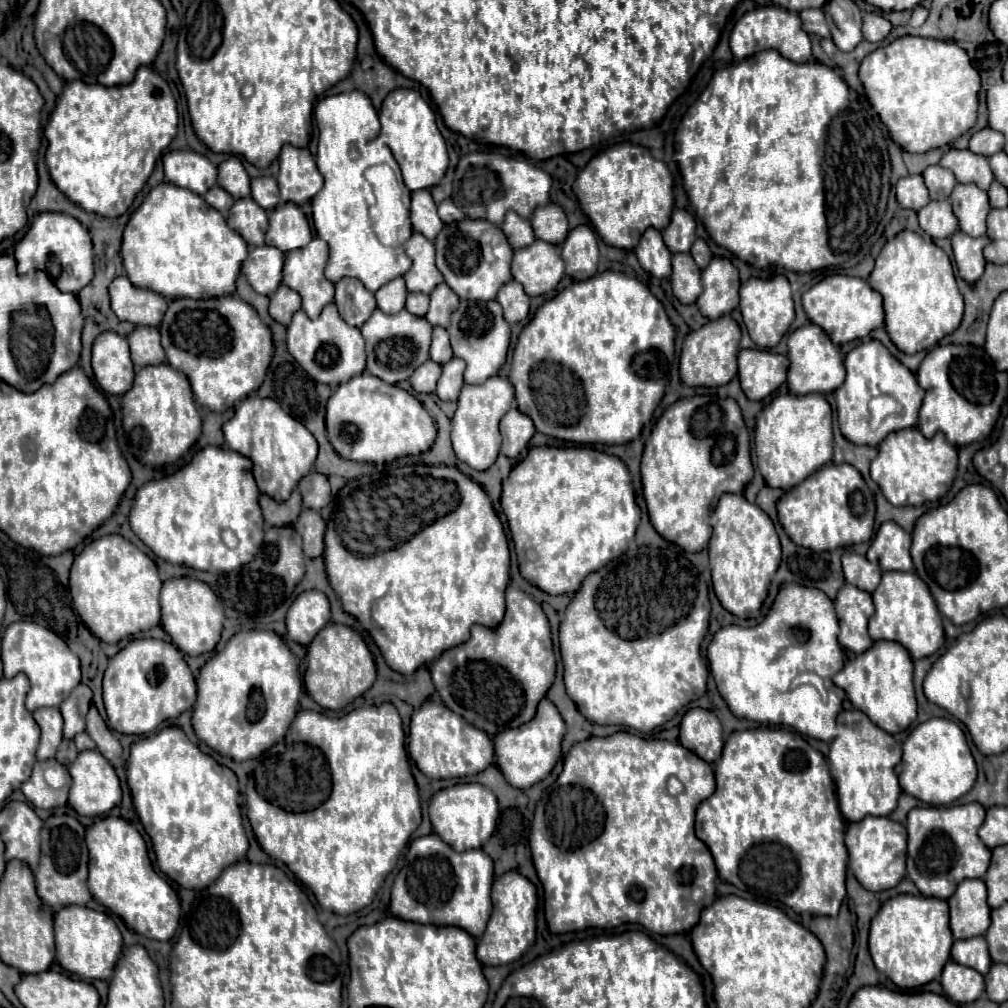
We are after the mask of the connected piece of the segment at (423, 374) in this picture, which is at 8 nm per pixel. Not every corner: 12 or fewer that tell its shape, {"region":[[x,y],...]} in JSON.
{"region":[[429,359],[409,381],[417,393],[433,393],[441,365]]}

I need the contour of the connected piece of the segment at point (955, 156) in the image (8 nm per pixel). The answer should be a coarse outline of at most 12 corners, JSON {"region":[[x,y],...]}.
{"region":[[951,147],[939,163],[959,183],[987,191],[993,181],[989,159]]}

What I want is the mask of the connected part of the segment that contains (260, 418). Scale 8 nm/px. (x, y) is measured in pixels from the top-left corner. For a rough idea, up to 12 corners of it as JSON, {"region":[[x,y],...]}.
{"region":[[249,395],[223,425],[261,493],[289,499],[317,441],[273,399]]}

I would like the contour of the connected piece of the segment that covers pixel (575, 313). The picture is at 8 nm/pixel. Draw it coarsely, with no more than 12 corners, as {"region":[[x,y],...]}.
{"region":[[635,277],[545,301],[509,381],[535,429],[629,443],[673,329]]}

